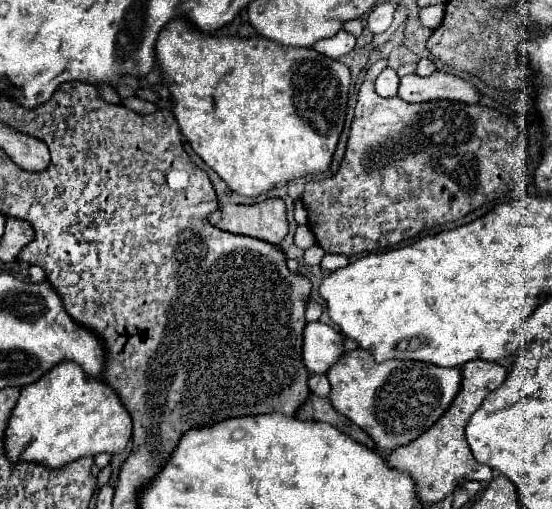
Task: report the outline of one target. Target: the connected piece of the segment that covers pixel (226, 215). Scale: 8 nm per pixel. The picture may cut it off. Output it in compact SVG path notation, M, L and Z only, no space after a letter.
M267 198L249 206L223 204L209 216L209 222L219 230L259 238L275 246L279 246L289 230L285 204L279 198Z

